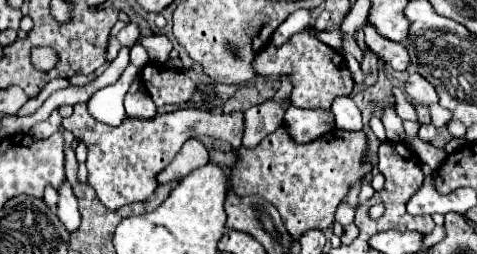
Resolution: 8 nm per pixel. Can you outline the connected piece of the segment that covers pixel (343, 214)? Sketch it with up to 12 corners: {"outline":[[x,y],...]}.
{"outline":[[342,203],[336,211],[336,221],[342,227],[354,219],[354,209]]}

